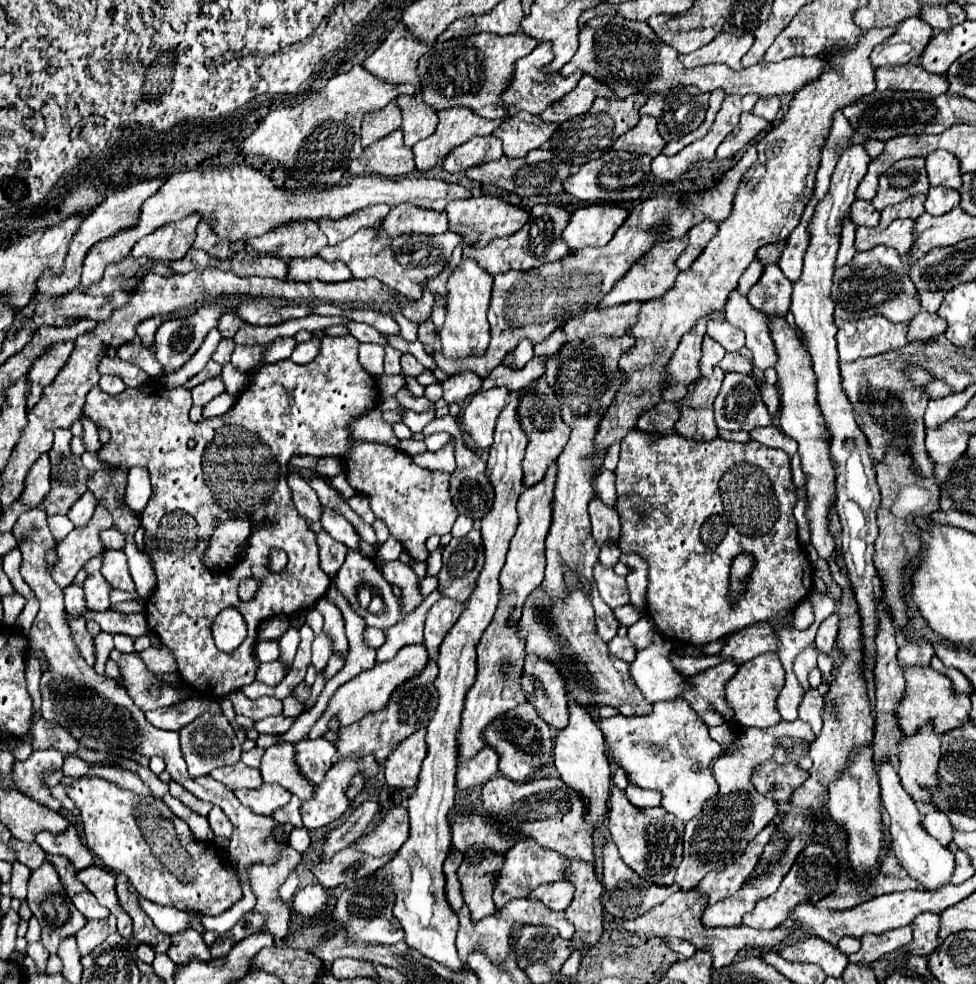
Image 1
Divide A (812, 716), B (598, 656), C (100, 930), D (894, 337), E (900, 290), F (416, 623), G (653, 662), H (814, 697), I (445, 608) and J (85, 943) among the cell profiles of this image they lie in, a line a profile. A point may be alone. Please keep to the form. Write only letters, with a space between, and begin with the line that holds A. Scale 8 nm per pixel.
A H
B
C J
D
E
F
G
I

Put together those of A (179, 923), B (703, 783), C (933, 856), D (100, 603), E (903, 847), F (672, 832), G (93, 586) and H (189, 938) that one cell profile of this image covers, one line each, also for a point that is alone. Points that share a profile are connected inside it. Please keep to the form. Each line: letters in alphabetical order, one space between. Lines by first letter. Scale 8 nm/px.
A
B
C E
D G
F
H

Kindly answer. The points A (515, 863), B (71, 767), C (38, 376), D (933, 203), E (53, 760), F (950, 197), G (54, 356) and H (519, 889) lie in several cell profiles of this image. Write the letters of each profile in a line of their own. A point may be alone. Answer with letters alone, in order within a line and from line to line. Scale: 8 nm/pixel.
A H
B
C G
D F
E

